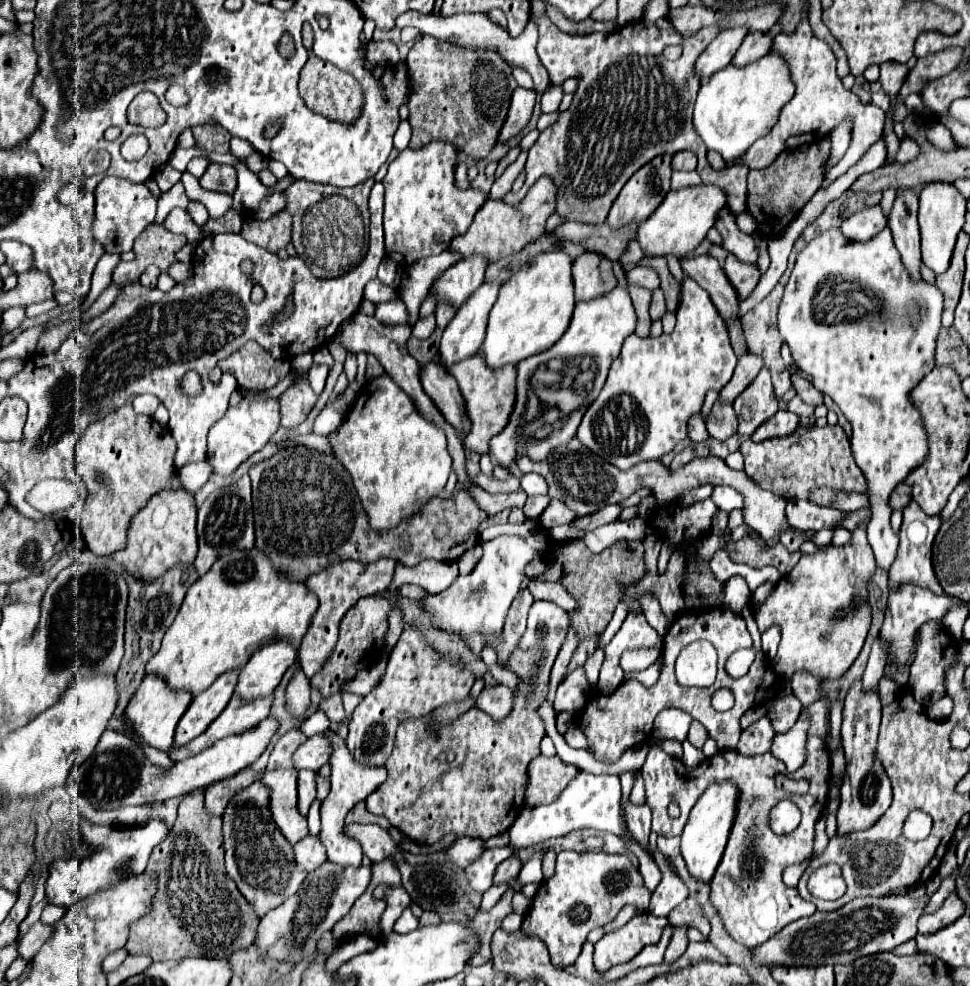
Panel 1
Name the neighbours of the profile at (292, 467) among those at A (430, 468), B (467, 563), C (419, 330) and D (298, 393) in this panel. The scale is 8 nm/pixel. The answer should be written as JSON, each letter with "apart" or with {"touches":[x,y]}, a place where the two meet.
{"A":{"touches":[365,508]},"B":{"touches":[466,551]},"C":"apart","D":"apart"}

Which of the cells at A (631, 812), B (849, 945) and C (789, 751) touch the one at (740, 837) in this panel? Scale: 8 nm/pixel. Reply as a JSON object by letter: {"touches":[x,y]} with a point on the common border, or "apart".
{"A":{"touches":[651,814]},"B":{"touches":[784,927]},"C":{"touches":[807,753]}}

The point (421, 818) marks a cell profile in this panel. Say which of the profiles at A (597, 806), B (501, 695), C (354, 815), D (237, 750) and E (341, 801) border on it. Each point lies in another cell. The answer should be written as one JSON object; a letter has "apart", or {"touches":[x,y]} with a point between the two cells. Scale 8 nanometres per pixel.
{"A":{"touches":[516,819]},"B":{"touches":[507,713]},"C":{"touches":[376,814]},"D":"apart","E":{"touches":[381,783]}}

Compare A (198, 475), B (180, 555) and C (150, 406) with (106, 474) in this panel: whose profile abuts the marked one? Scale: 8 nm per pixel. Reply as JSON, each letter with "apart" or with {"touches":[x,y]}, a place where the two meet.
{"A":{"touches":[179,478]},"B":{"touches":[137,513]},"C":{"touches":[138,412]}}

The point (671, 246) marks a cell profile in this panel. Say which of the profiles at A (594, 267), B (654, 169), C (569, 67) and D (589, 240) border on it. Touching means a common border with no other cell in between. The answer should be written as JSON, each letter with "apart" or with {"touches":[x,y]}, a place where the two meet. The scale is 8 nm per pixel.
{"A":"apart","B":{"touches":[656,208]},"C":{"touches":[721,188]},"D":{"touches":[637,230]}}

